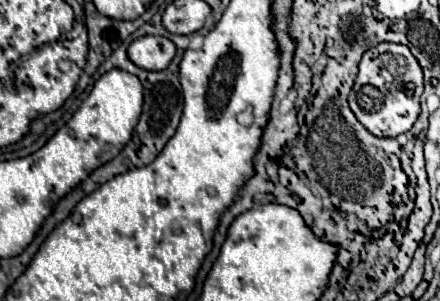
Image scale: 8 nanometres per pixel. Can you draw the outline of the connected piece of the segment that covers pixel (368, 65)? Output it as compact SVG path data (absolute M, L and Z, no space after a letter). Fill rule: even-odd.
M382 42L366 50L362 56L360 72L350 92L350 108L358 122L374 136L390 138L404 134L412 128L420 114L420 94L424 88L422 82L422 68L408 46Z

